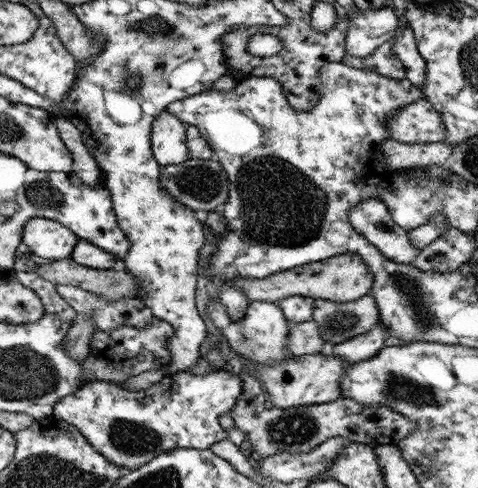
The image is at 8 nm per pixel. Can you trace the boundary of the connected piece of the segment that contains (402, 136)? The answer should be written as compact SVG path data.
M423 98L399 108L385 124L388 139L403 144L433 144L445 141L443 120Z

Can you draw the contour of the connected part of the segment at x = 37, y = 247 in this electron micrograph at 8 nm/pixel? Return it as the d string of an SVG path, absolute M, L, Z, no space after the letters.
M32 218L24 226L23 243L40 261L66 260L72 255L79 238L60 221Z

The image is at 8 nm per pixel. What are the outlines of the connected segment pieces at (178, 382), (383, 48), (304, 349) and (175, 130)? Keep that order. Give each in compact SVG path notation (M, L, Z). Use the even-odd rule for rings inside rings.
M229 368L212 370L202 376L189 373L168 375L158 384L138 391L125 389L122 384L114 382L92 381L60 399L55 405L53 418L72 423L112 463L131 471L173 448L206 450L212 444L226 440L228 432L220 425L218 416L228 415L230 410L234 410L238 398L242 396L242 382L243 378L232 373Z
M390 39L388 42L376 48L374 53L364 58L356 57L347 53L344 56L343 63L352 65L352 67L374 69L374 71L392 79L403 79L405 77L405 68L402 62L398 60L394 54L394 41Z
M313 320L297 323L288 331L288 352L294 356L315 355L327 347L326 338L320 334L318 324Z
M167 110L156 118L151 132L151 148L159 165L178 165L190 159L188 126Z

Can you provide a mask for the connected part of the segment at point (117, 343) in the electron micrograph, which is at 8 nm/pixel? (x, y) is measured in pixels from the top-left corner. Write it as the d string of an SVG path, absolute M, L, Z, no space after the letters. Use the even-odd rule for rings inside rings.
M154 317L146 327L136 328L132 325L122 325L116 330L110 332L102 331L98 328L92 331L91 344L92 349L90 354L95 355L98 359L104 360L104 362L110 362L110 364L115 364L120 366L120 370L128 372L129 377L138 376L146 370L158 370L162 366L166 366L170 362L170 350L166 348L166 343L168 343L168 337L172 336L175 328L173 325L168 324L168 321L160 320L159 318Z

